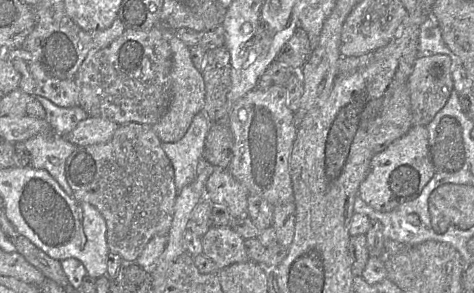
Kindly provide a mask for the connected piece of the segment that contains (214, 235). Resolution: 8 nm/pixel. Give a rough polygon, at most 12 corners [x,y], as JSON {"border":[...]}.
{"border":[[211,226],[202,254],[218,269],[247,262],[244,242],[231,226]]}

